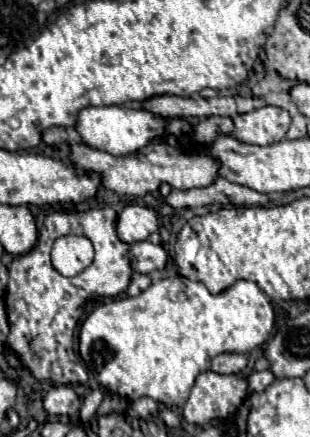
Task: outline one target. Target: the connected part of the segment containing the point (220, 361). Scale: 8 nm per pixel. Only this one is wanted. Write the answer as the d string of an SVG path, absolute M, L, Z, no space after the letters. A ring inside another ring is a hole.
M220 354L212 358L212 370L218 374L240 374L246 368L246 356L244 354Z

